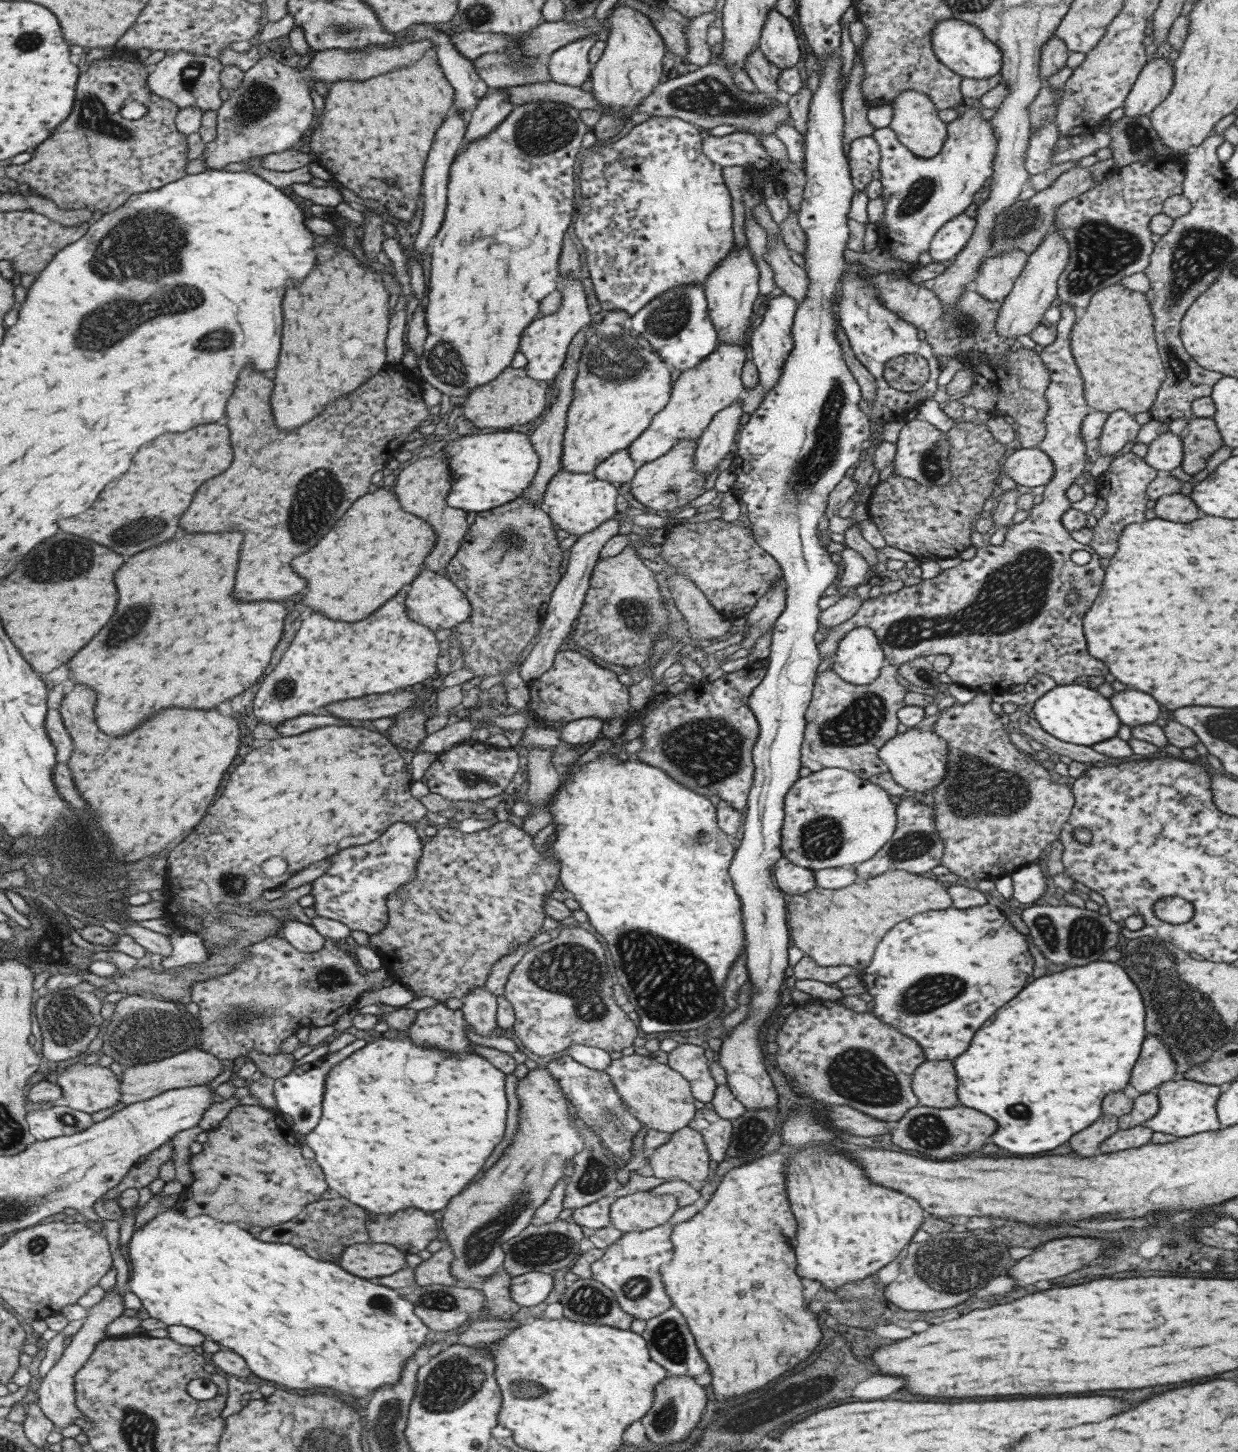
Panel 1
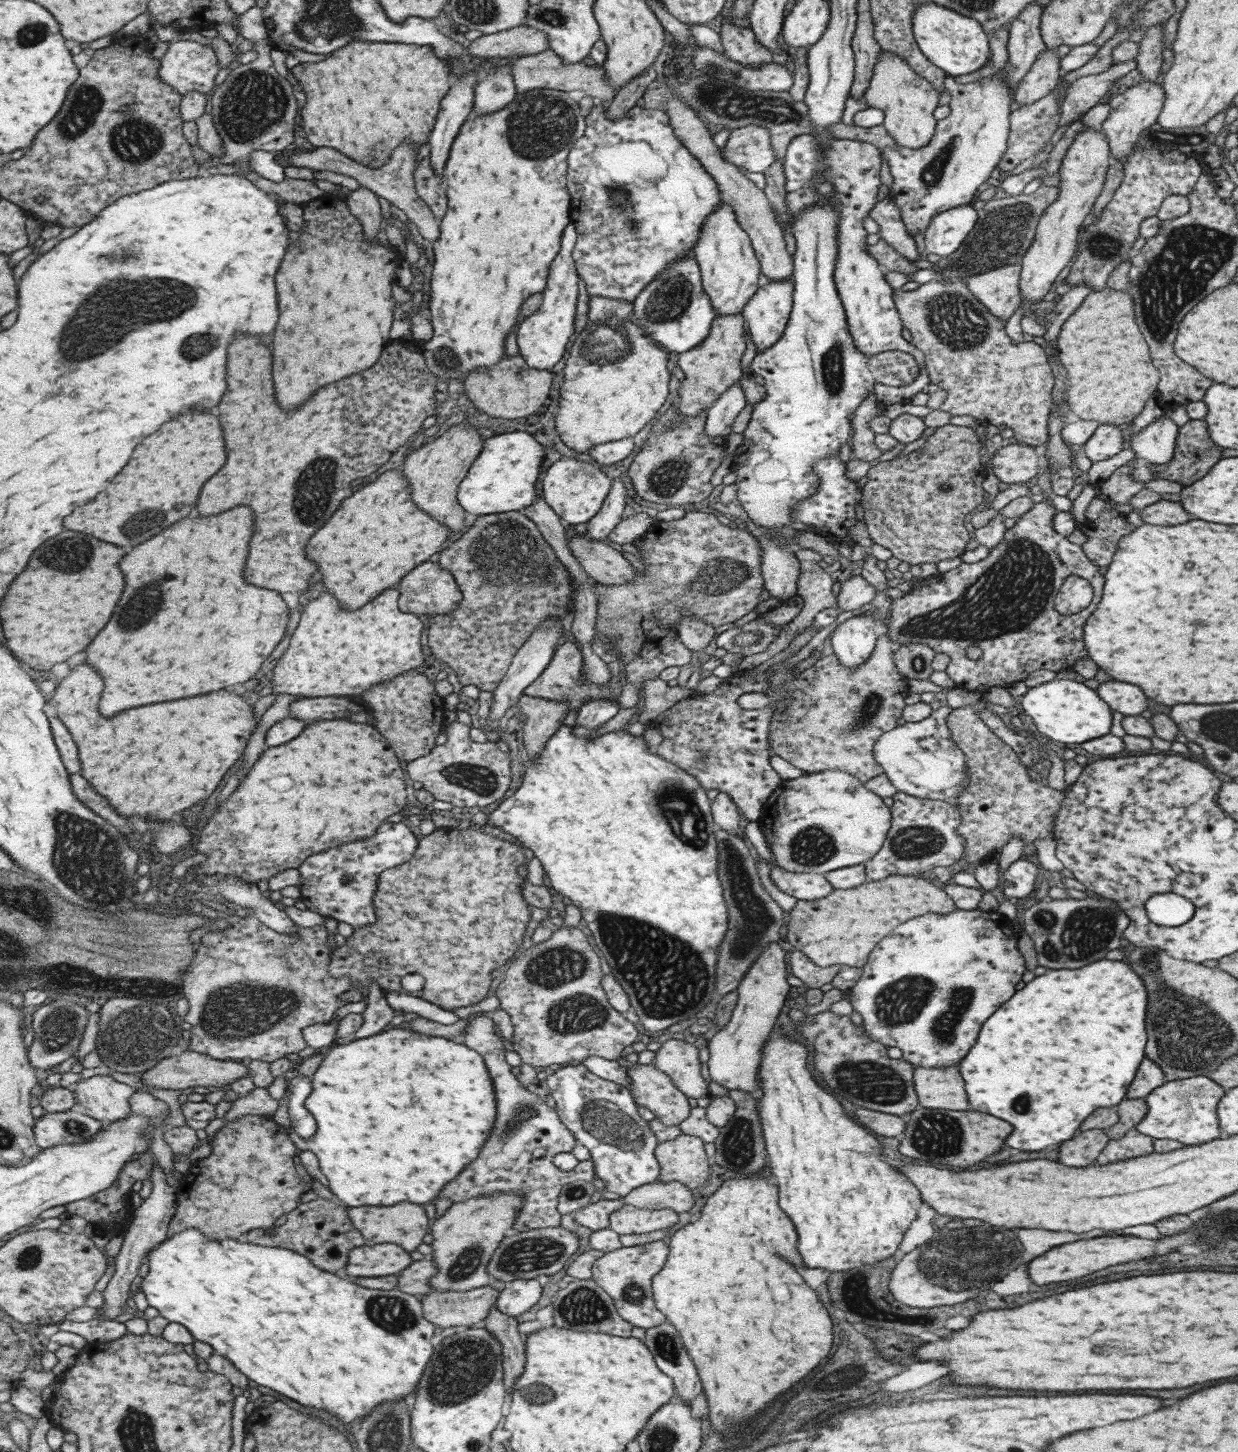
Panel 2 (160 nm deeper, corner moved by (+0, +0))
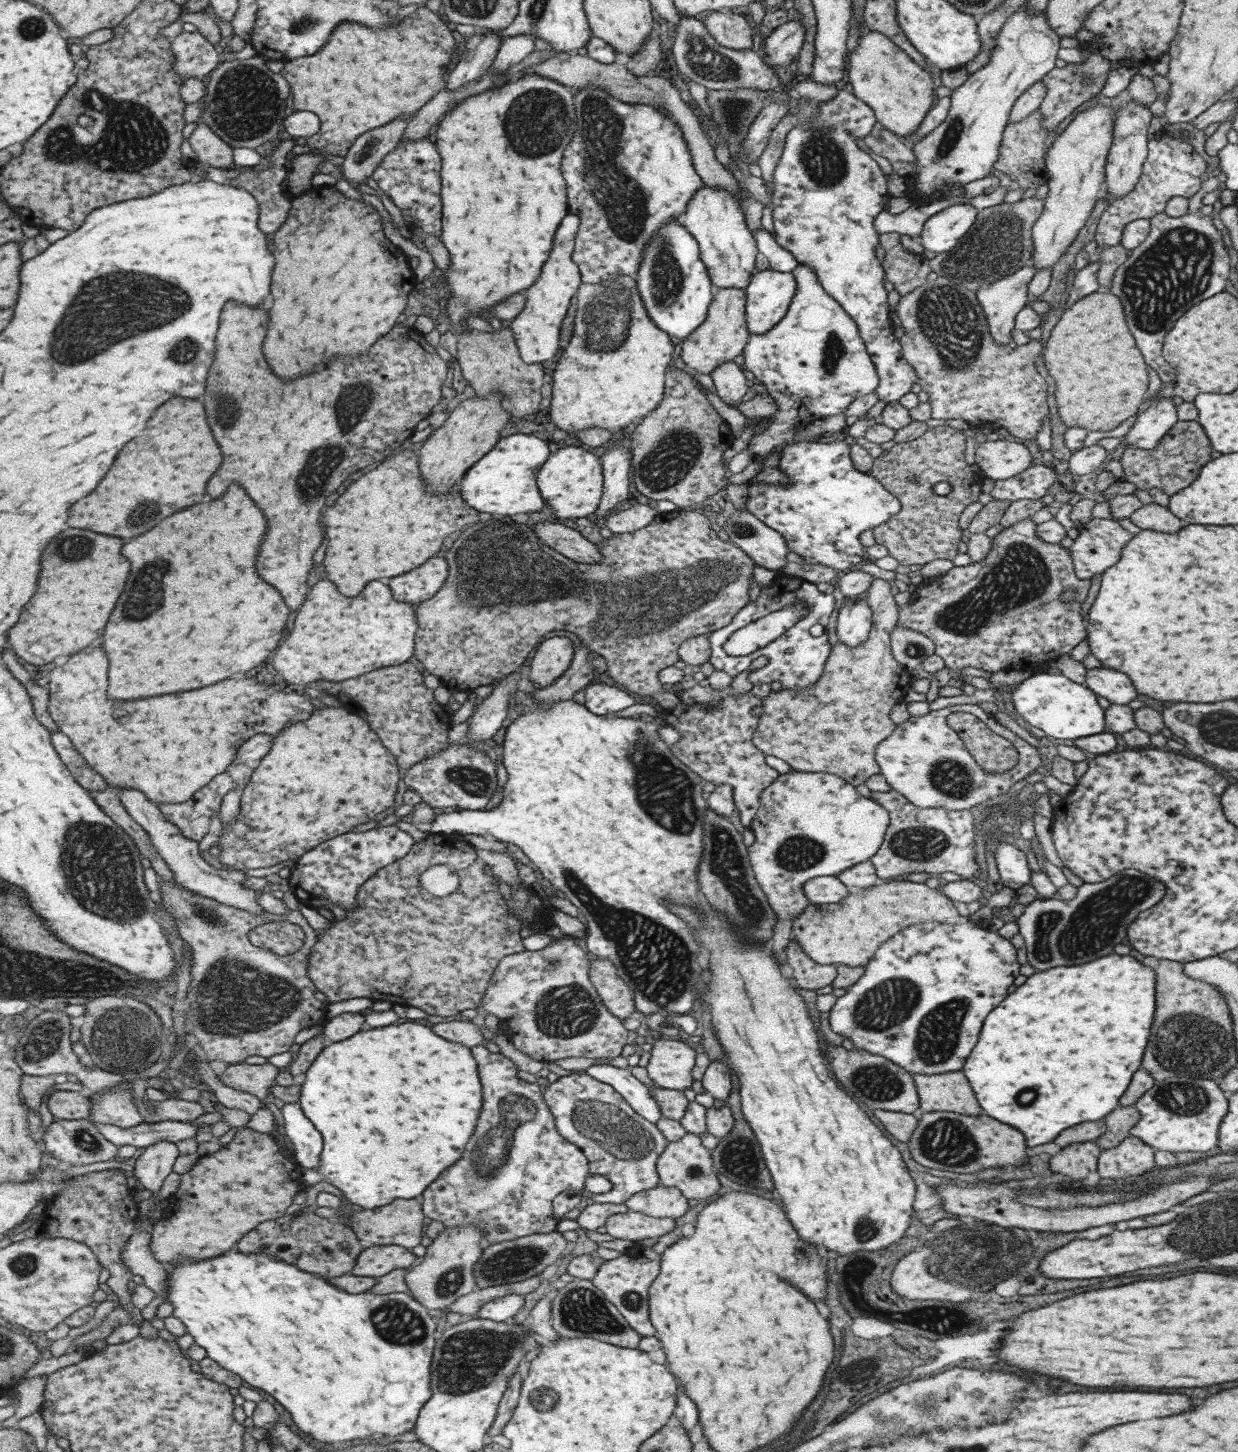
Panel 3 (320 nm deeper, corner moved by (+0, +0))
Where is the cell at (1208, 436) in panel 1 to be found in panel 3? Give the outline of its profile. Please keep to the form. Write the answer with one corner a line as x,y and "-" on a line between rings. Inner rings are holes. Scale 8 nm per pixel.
1195,420
1191,421
1177,421
1169,430
1167,430
1165,436
1155,446
1155,450
1137,450
1133,448
1127,448
1123,450
1119,458
1119,464
1123,471
1123,478
1125,482
1131,482
1137,489
1145,490
1147,488
1159,488
1165,492
1169,497
1176,492
1179,492
1181,488
1185,488
1191,480
1195,480
1195,477
1199,474
1200,468
1211,459
1209,455
1213,451
1209,440
1205,437
1203,429
1196,423

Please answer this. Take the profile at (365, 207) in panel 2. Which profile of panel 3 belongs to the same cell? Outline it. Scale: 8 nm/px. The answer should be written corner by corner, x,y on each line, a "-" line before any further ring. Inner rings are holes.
411,116
407,118
395,118
391,120
387,126
379,126
379,130
370,130
359,136
350,146
347,153
344,154
344,161
342,162
343,177
349,184
354,183
355,188
365,179
371,176
376,164
381,163
381,159
398,143
399,136
403,134
405,124
411,120

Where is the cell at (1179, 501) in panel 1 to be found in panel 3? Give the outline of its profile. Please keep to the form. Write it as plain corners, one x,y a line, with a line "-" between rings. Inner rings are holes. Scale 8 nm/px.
1149,503
1141,505
1137,510
1134,510
1129,520
1137,526
1137,528
1155,530
1157,532
1175,532
1181,526
1185,526
1183,520
1175,518
1168,507

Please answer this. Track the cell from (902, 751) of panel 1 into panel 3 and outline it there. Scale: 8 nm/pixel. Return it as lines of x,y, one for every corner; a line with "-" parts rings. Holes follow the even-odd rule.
970,703
947,706
929,711
923,716
908,717
904,722
895,725
893,732
879,742
874,750
874,759
887,785
911,805
921,809
941,808
951,811
968,810
1009,792
1013,784
1021,778
1026,778
1041,764
1035,747
999,725
993,715
-
959,712
976,716
990,731
1008,740
1019,754
1016,766
1000,773
985,772
969,754
959,735
947,723
948,715

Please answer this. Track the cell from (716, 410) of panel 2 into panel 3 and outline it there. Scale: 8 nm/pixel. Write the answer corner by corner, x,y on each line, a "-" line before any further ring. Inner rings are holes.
727,362
721,366
717,366
711,374
709,374
714,384
717,396
728,406
741,402
741,397
748,390
745,385
745,378
740,367
733,362

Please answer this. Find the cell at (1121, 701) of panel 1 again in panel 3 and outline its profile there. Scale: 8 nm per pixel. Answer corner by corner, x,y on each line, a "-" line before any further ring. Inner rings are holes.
1103,665
1087,669
1084,679
1084,684
1093,694
1102,696
1113,704
1125,705
1137,696
1135,688
1131,686
1125,674
1103,668

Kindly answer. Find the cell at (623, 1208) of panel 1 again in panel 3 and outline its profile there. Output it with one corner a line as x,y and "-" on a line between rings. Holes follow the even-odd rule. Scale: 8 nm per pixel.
627,1211
612,1214
606,1218
603,1232
617,1238
617,1240
643,1240
643,1238
657,1238
673,1230
677,1221
674,1218
653,1218
640,1212

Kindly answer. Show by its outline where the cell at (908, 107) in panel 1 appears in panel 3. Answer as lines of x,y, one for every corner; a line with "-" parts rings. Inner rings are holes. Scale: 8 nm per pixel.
866,30
847,54
844,84
850,84
853,96
869,107
877,122
898,137
905,138
918,129
933,104
933,83
929,72
916,65
884,34

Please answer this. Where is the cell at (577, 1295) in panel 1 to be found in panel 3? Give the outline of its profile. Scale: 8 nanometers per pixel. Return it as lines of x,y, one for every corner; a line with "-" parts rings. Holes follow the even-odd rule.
575,1279
555,1292
550,1303
551,1329
565,1338
593,1338
613,1346
636,1348
640,1335
628,1325
622,1314
609,1303
589,1280

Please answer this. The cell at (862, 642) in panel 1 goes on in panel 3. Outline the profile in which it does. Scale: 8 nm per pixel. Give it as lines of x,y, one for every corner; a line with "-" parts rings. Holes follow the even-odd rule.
863,597
843,598
837,610
837,642
854,648
867,638
871,621
872,612

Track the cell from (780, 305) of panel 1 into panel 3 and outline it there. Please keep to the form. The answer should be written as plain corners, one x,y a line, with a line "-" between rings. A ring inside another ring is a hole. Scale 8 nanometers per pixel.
771,268
755,272
744,288
745,324
749,334
765,334
781,321
795,294
794,276

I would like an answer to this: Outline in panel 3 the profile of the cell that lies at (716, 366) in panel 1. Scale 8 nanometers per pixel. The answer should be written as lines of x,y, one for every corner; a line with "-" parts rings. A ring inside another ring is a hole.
714,289
707,316
687,340
682,340
679,356
682,364
700,374
711,374
717,366
733,362
739,356
749,333
745,324
744,305
746,292
743,289

